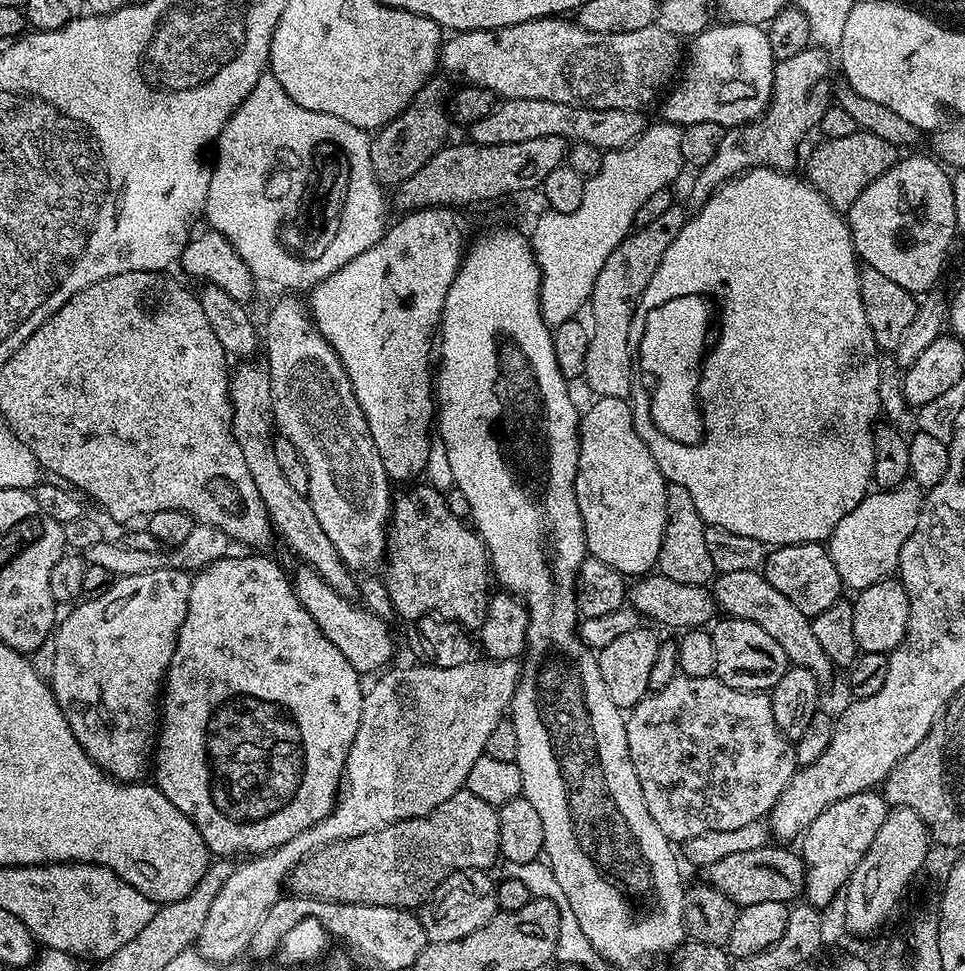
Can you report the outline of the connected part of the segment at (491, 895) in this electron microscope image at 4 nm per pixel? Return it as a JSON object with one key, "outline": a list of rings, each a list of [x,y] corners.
{"outline":[[[484,870],[473,871],[471,875],[455,872],[433,890],[431,896],[418,909],[422,930],[426,930],[428,941],[433,944],[458,942],[458,938],[466,938],[466,934],[482,930],[482,926],[486,926],[496,917],[496,884],[488,875]]]}

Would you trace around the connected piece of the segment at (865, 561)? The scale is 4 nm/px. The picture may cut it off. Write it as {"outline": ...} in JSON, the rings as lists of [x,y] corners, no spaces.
{"outline":[[[909,478],[904,483],[899,484],[896,488],[885,488],[883,490],[869,491],[868,495],[864,497],[862,502],[858,502],[858,506],[854,506],[854,510],[850,510],[850,514],[846,514],[846,518],[842,518],[842,522],[838,522],[838,526],[834,526],[831,536],[826,541],[826,547],[830,558],[834,562],[834,570],[838,570],[840,575],[841,585],[845,589],[852,588],[851,590],[859,590],[866,586],[874,586],[874,582],[882,582],[889,579],[900,567],[900,555],[902,554],[902,546],[906,543],[906,538],[910,538],[910,534],[914,530],[914,526],[918,526],[918,514],[920,513],[920,507],[924,501],[924,492],[914,481]]]}

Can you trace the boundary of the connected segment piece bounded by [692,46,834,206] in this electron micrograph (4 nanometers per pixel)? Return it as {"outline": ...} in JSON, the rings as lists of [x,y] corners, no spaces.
{"outline":[[[810,46],[806,50],[802,50],[802,54],[794,54],[794,58],[786,58],[785,60],[777,60],[776,68],[774,70],[774,86],[772,87],[772,100],[768,103],[768,108],[765,110],[764,115],[758,120],[753,120],[751,124],[740,124],[736,128],[729,128],[724,133],[722,138],[722,143],[718,146],[718,151],[715,152],[714,158],[710,158],[710,162],[706,162],[706,166],[702,169],[699,169],[695,173],[696,176],[692,180],[692,200],[693,205],[699,206],[704,204],[711,196],[713,196],[722,184],[727,184],[729,180],[735,180],[738,176],[743,176],[745,172],[750,168],[774,168],[777,172],[788,172],[789,170],[795,169],[792,168],[796,164],[796,151],[800,148],[800,143],[808,136],[808,131],[811,128],[815,129],[821,119],[823,119],[826,114],[829,105],[833,103],[834,100],[834,83],[832,84],[832,68],[834,72],[834,64],[828,61],[829,53],[825,49],[819,46]]]}

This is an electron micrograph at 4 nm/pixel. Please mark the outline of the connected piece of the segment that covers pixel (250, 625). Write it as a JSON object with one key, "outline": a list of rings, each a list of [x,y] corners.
{"outline":[[[229,554],[192,576],[186,618],[182,622],[182,630],[176,639],[172,661],[166,673],[166,691],[162,696],[162,715],[158,720],[158,735],[154,745],[156,787],[166,798],[170,798],[170,802],[174,802],[174,806],[178,806],[178,810],[182,810],[182,814],[186,814],[186,818],[190,818],[190,822],[194,822],[209,853],[216,858],[240,858],[245,854],[268,852],[271,848],[290,842],[294,834],[302,834],[302,830],[322,822],[322,818],[332,812],[342,788],[346,758],[350,754],[354,734],[358,734],[366,691],[365,685],[360,685],[361,673],[356,672],[350,662],[346,662],[342,650],[338,650],[338,646],[334,646],[334,642],[322,634],[318,622],[314,622],[302,602],[298,602],[289,573],[284,573],[270,557],[264,556],[268,554],[248,555],[252,556]]]}

